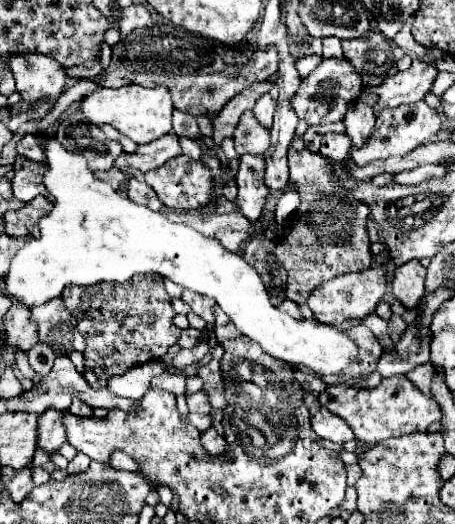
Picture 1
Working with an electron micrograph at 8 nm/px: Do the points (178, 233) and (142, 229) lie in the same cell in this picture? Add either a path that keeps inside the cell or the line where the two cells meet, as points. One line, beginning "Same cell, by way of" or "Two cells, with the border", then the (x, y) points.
Same cell, by way of (163, 239)

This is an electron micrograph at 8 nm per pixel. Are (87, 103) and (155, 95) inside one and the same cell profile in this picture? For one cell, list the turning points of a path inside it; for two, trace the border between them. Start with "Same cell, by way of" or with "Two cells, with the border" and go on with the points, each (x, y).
Same cell, by way of (121, 109)

